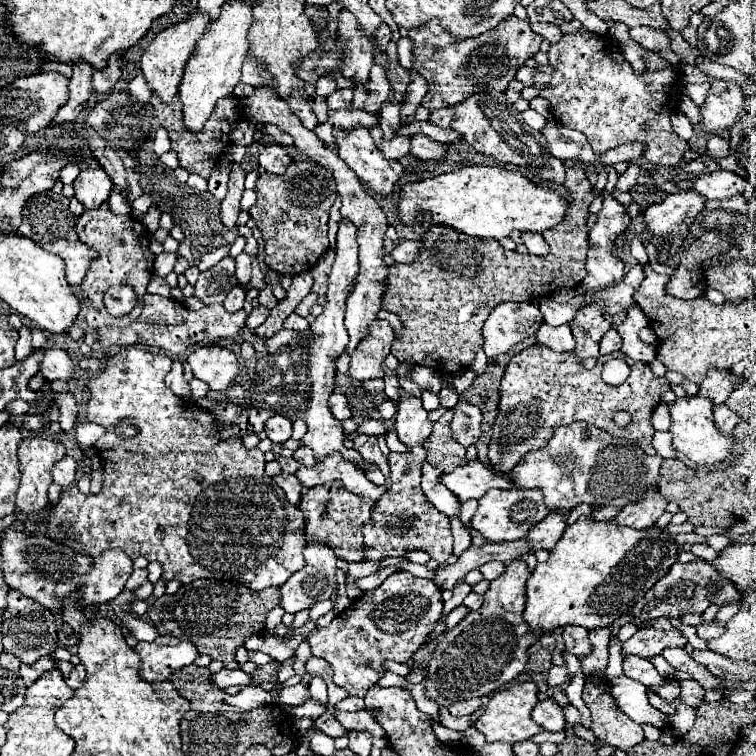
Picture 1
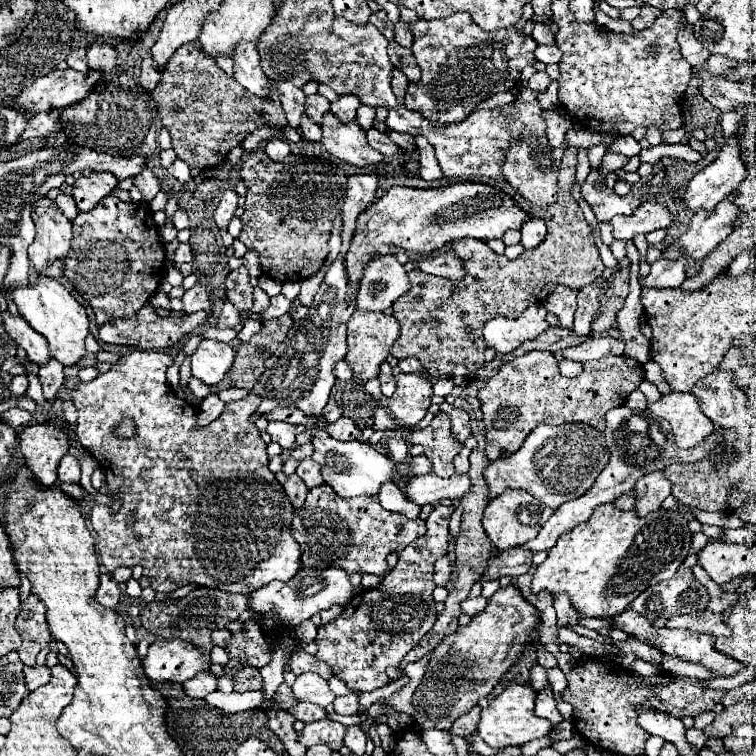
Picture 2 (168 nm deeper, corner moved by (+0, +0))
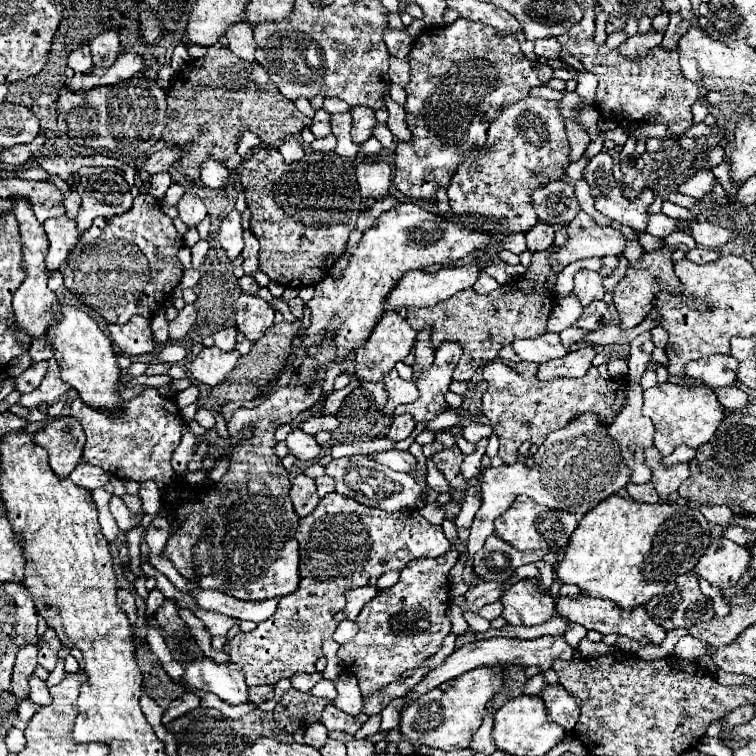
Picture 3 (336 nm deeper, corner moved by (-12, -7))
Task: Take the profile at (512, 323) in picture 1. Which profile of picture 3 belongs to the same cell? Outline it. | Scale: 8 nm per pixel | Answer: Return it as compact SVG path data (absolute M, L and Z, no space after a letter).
M546 332L536 338L516 338L510 346L520 356L520 360L536 362L536 364L566 356L566 352L568 352L556 332Z

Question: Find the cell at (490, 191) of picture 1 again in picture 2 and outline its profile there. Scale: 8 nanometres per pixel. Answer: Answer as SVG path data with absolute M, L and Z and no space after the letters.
M454 183L450 187L440 187L440 189L410 189L410 187L390 187L380 199L376 199L364 213L360 213L354 229L354 239L350 243L350 249L344 257L346 273L348 273L348 297L358 289L360 277L364 267L374 259L376 255L394 255L396 249L404 249L410 253L418 255L432 255L434 251L442 249L444 245L462 239L462 237L472 237L480 241L490 241L490 239L502 239L504 231L508 229L520 229L522 223L528 221L528 215L502 191L482 185L482 183Z

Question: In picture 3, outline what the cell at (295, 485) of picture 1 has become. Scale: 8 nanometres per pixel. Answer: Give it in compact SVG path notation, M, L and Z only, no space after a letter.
M298 474L292 480L292 488L290 488L290 498L294 504L294 510L300 518L308 516L320 502L320 496L316 494L316 484L312 478Z

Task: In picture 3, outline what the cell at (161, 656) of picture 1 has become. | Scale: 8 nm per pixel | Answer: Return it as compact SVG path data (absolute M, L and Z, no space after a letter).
M206 656L194 658L186 664L180 682L198 690L212 692L228 704L248 702L248 686L244 684L244 674L238 664L216 664Z

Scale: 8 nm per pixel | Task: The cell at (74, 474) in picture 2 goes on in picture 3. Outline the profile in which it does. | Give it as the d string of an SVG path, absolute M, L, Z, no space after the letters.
M80 462L74 468L74 472L70 474L70 480L80 488L94 490L94 488L102 488L108 482L108 474L98 466L92 466L88 462Z

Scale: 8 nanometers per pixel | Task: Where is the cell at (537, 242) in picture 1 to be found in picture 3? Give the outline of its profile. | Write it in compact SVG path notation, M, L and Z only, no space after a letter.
M538 222L528 234L526 234L526 244L530 252L540 252L546 250L548 246L552 246L554 242L554 228L550 224Z

